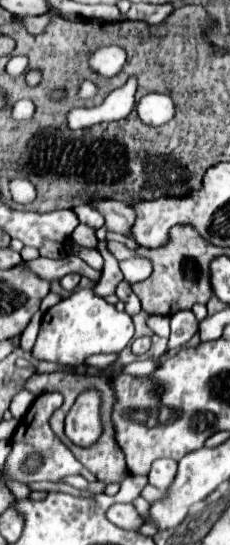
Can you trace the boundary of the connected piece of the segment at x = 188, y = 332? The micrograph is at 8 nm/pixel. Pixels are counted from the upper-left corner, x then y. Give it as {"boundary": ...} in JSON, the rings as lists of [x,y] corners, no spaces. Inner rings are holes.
{"boundary":[[[191,310],[179,311],[170,316],[168,349],[180,348],[199,331],[199,321]],[[184,340],[184,342],[180,342]]]}

